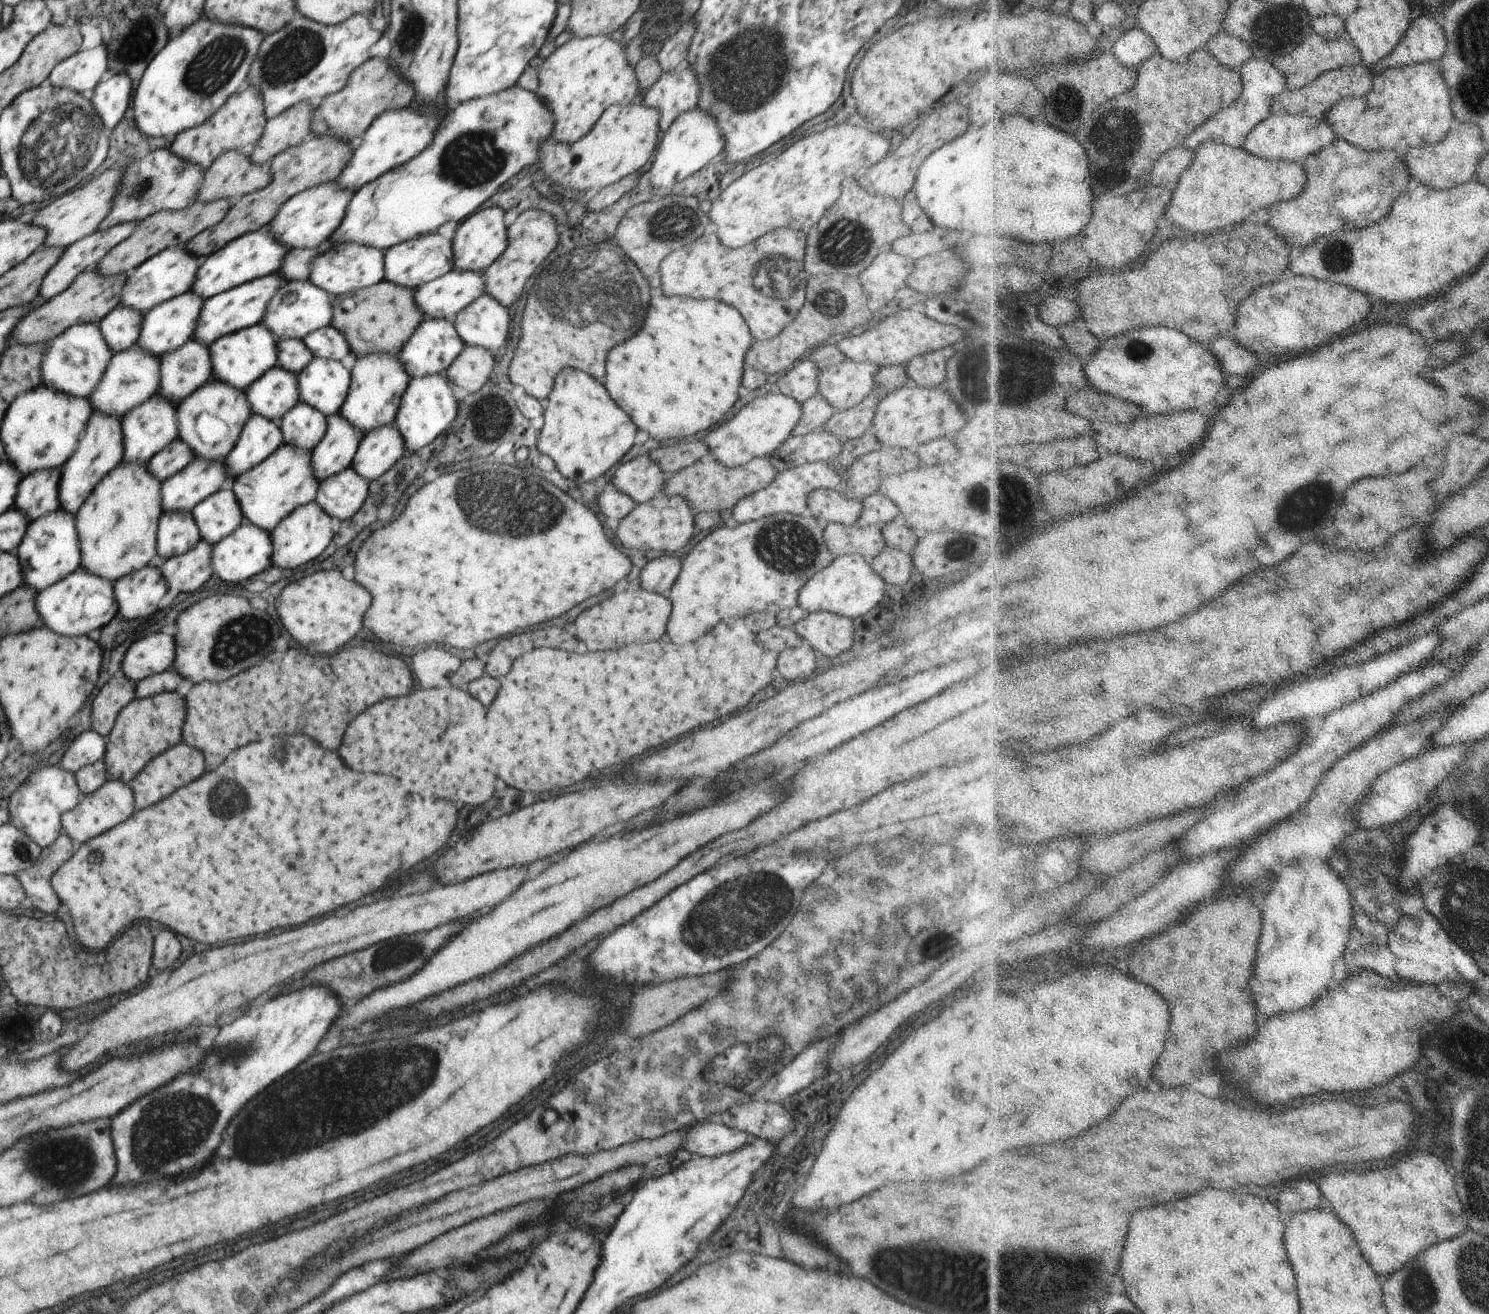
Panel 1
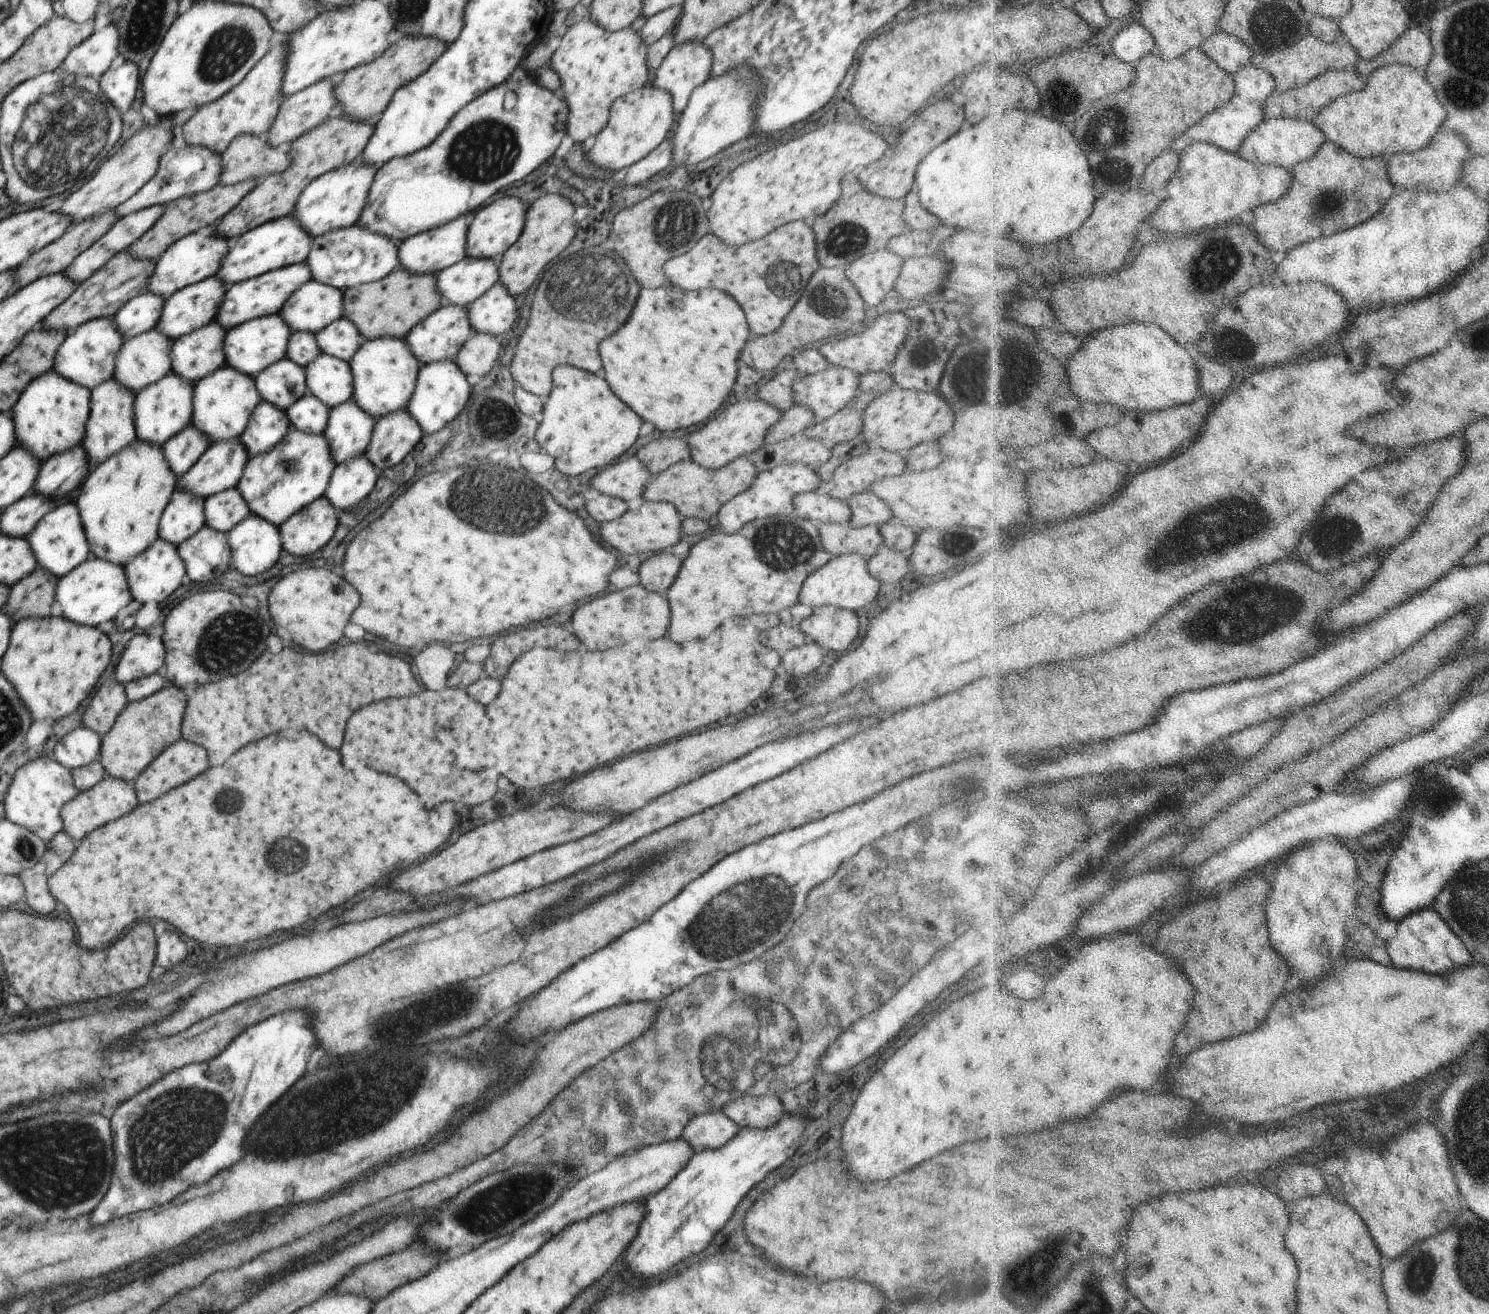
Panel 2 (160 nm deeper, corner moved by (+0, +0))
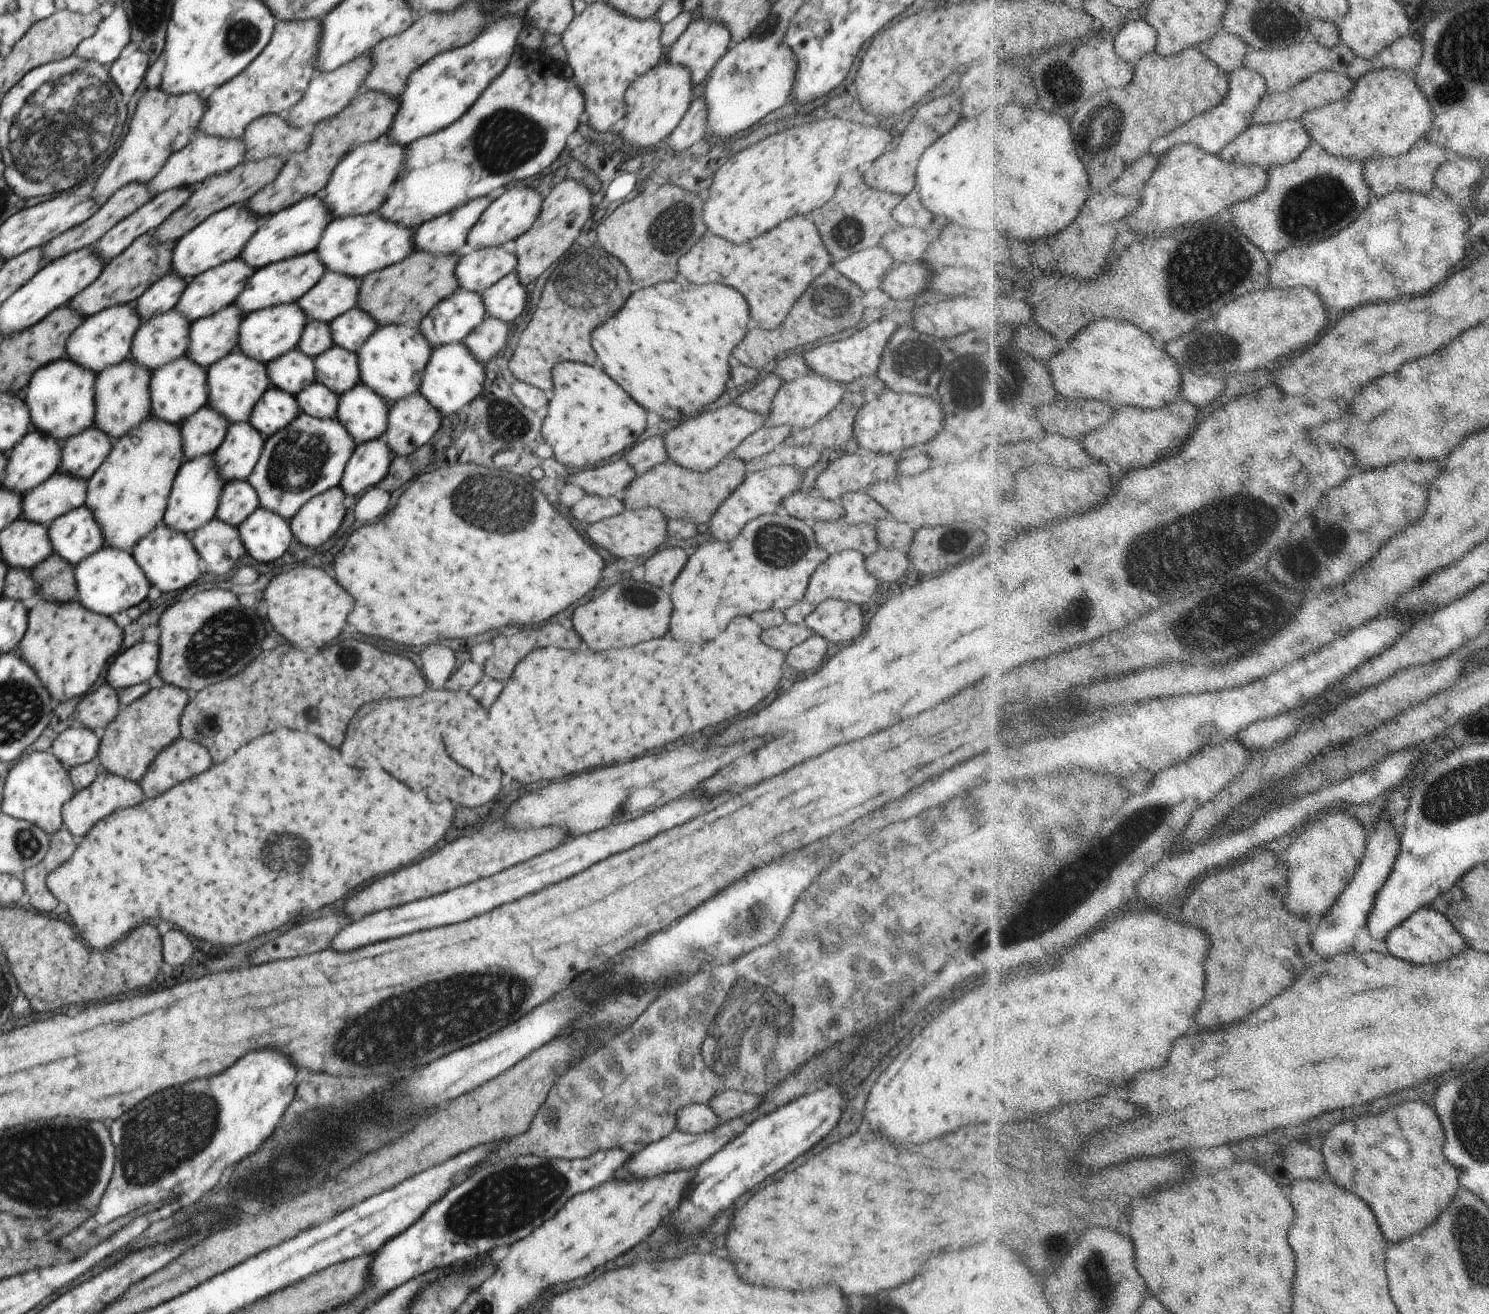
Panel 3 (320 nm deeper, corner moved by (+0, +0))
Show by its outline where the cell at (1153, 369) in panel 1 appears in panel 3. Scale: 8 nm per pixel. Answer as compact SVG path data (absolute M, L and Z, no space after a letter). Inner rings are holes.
M1102 319L1092 323L1087 329L1084 329L1076 336L1068 345L1068 348L1060 350L1059 353L1053 356L1046 364L1049 371L1053 374L1055 388L1058 390L1060 396L1071 401L1076 399L1101 400L1102 402L1109 403L1116 411L1126 406L1158 410L1172 404L1176 399L1181 397L1184 376L1178 361L1166 350L1166 348L1156 348L1156 346L1154 346L1154 338L1152 338L1148 332L1144 332L1142 328L1138 328L1138 326L1130 324L1130 322L1124 322L1124 320L1120 319Z

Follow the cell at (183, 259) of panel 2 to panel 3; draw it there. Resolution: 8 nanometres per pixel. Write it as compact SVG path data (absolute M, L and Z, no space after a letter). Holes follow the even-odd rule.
M245 204L230 206L230 208L224 208L216 214L212 214L176 242L176 246L172 250L171 272L189 282L196 276L216 268L216 266L238 258L244 244L258 230L260 222L258 216L254 212L250 212Z

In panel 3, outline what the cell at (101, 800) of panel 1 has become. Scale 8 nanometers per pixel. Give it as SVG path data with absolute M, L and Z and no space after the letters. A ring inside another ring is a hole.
M100 773L92 784L80 789L67 803L64 803L61 810L63 826L74 836L84 836L98 821L108 814L111 815L116 808L128 808L132 804L138 804L142 798L144 798L144 791L136 781L117 774Z

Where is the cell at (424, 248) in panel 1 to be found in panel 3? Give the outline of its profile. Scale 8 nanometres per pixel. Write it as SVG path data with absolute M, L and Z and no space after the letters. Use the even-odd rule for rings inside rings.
M482 196L448 214L422 224L413 232L414 251L428 252L436 256L463 254L467 250L467 237L470 230L474 228L490 203L488 196Z

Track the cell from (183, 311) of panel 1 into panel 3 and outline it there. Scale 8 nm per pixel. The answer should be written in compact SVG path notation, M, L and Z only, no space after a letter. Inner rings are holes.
M238 258L216 266L216 268L200 274L188 282L186 290L182 292L182 296L178 300L178 304L174 306L174 310L178 310L182 316L186 316L186 320L190 324L200 320L200 318L212 316L222 308L231 306L234 303L234 300L238 298L238 294L244 290L245 282L250 280L250 276L254 272L252 266L248 266L246 262L242 262Z

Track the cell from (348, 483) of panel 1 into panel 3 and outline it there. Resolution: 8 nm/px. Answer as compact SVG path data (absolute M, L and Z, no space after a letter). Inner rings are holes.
M383 438L355 446L340 480L342 492L356 496L378 485L388 474L393 458Z

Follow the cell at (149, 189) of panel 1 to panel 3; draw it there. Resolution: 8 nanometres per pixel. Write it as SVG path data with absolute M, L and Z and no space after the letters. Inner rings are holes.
M198 130L184 148L174 152L166 160L166 164L162 166L160 172L147 183L148 190L155 197L172 188L195 188L212 176L224 174L228 170L232 171L232 168L236 168L238 164L244 161L244 152L246 152L246 146L244 146L242 137L218 138L218 136L210 136L206 132Z

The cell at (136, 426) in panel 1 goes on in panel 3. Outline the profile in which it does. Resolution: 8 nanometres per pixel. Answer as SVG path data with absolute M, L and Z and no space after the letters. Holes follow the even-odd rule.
M182 356L154 370L150 380L150 410L151 416L156 416L164 422L179 426L188 417L193 416L202 406L208 403L208 386L206 386L207 370Z

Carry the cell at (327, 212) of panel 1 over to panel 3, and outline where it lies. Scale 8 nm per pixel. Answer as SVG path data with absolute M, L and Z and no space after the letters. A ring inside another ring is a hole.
M385 135L376 141L362 144L350 152L334 168L334 172L328 178L328 184L320 193L322 202L330 210L332 218L360 216L360 214L378 211L378 208L386 202L388 192L394 188L394 182L404 168L405 148L405 146L398 146L398 144L390 144L388 135Z

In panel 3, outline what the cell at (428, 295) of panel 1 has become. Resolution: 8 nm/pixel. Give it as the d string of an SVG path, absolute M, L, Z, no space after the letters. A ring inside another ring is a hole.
M501 245L476 251L466 250L454 270L458 289L481 294L514 271L516 264L516 254L508 252Z

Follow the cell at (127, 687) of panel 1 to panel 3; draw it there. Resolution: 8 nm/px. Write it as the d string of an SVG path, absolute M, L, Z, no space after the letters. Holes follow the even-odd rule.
M108 683L100 684L96 690L90 690L75 707L74 718L97 733L108 726L121 709L118 690Z

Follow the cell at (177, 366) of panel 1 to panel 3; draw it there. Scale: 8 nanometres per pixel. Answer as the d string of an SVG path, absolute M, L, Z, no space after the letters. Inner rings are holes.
M233 303L212 316L196 320L188 332L186 358L207 369L237 350L238 328L243 318L240 308Z

